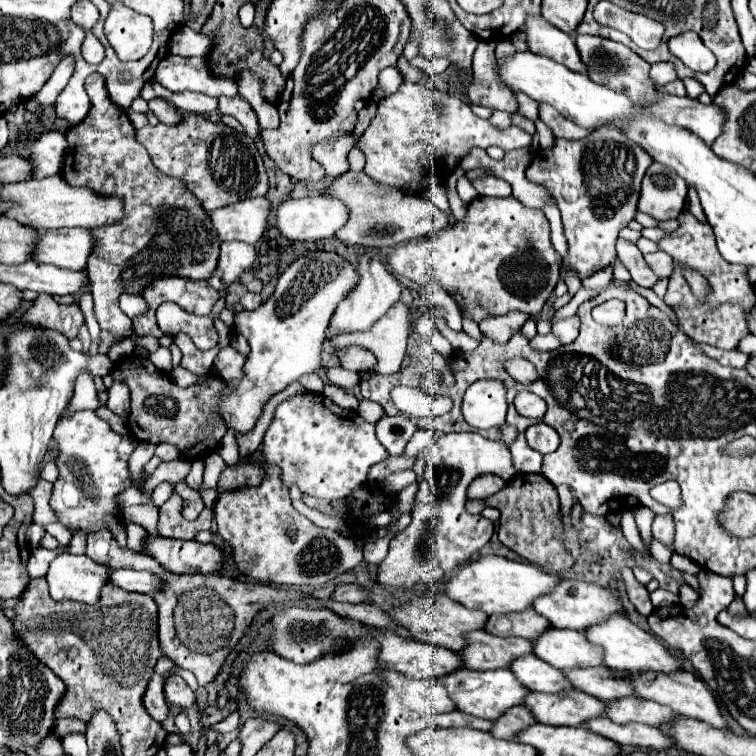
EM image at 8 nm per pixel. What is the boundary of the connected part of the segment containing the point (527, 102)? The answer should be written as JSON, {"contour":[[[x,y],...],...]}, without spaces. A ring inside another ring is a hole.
{"contour":[[[516,94],[516,100],[518,100],[518,104],[520,104],[520,114],[522,116],[526,116],[526,118],[530,118],[530,120],[536,120],[538,118],[538,104],[536,102],[532,102],[532,98],[528,98],[526,94]]]}

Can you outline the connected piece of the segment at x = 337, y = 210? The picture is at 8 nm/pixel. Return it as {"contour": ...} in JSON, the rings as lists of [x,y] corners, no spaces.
{"contour":[[[312,194],[300,200],[286,200],[284,204],[278,206],[276,210],[276,228],[280,234],[292,242],[308,242],[308,240],[324,240],[334,236],[334,232],[344,226],[348,220],[348,210],[342,202],[322,196],[322,194]]]}

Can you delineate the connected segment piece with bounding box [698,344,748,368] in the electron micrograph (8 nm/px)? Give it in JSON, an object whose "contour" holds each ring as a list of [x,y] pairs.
{"contour":[[[698,344],[710,358],[714,358],[716,362],[720,362],[722,366],[732,366],[732,368],[742,368],[748,362],[748,354],[742,354],[740,350],[720,350],[720,348],[712,348],[712,346],[704,346]]]}

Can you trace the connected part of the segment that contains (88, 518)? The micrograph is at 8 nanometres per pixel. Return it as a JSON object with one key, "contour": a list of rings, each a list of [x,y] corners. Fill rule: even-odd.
{"contour":[[[82,410],[82,412],[76,412],[70,418],[60,418],[60,422],[56,424],[56,430],[54,430],[54,438],[56,438],[58,448],[60,448],[60,456],[58,456],[60,476],[54,484],[54,492],[52,492],[52,498],[50,498],[52,510],[56,512],[58,520],[64,526],[88,528],[88,530],[94,530],[94,532],[102,530],[106,514],[114,514],[114,516],[120,514],[114,498],[116,498],[118,492],[122,492],[124,488],[130,486],[128,458],[130,458],[132,450],[138,446],[136,438],[132,438],[132,434],[116,434],[104,420],[100,420],[94,414],[94,410]]]}

